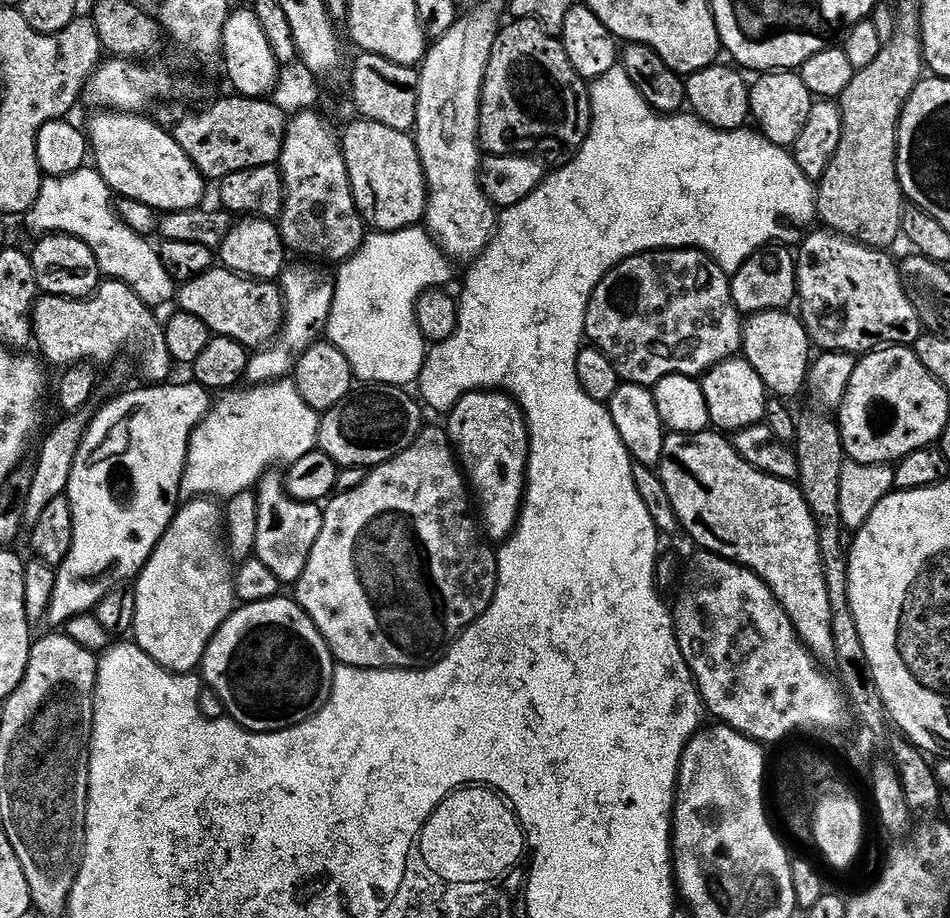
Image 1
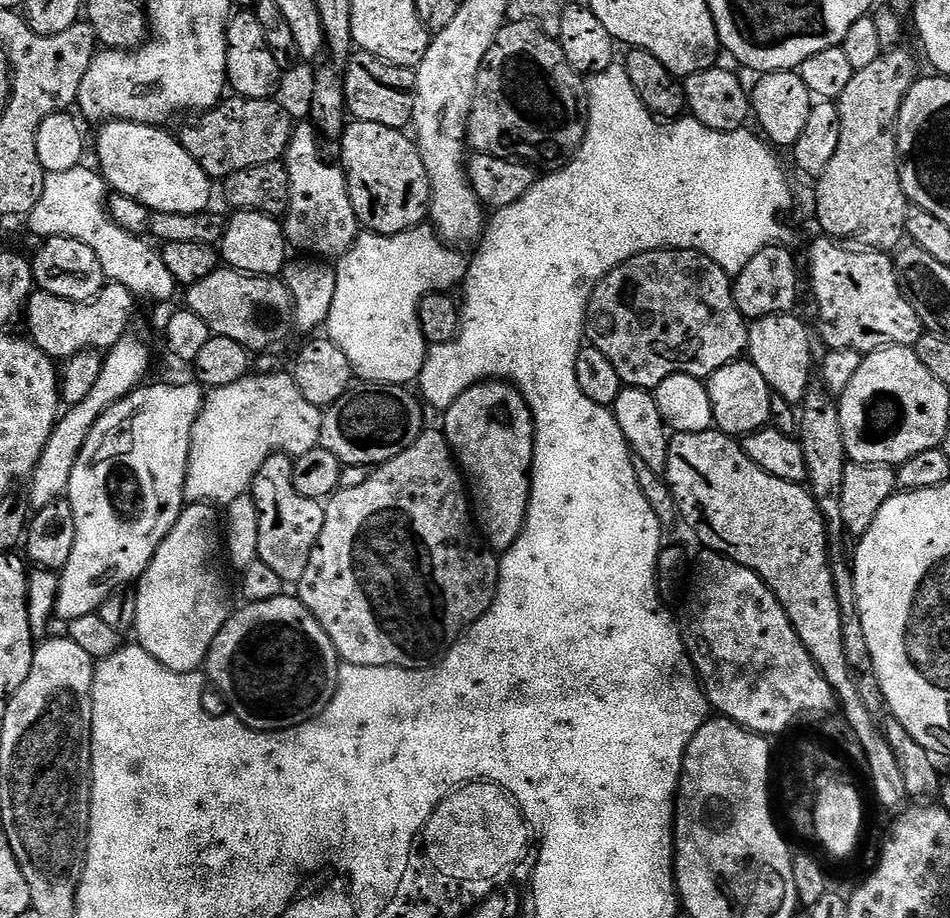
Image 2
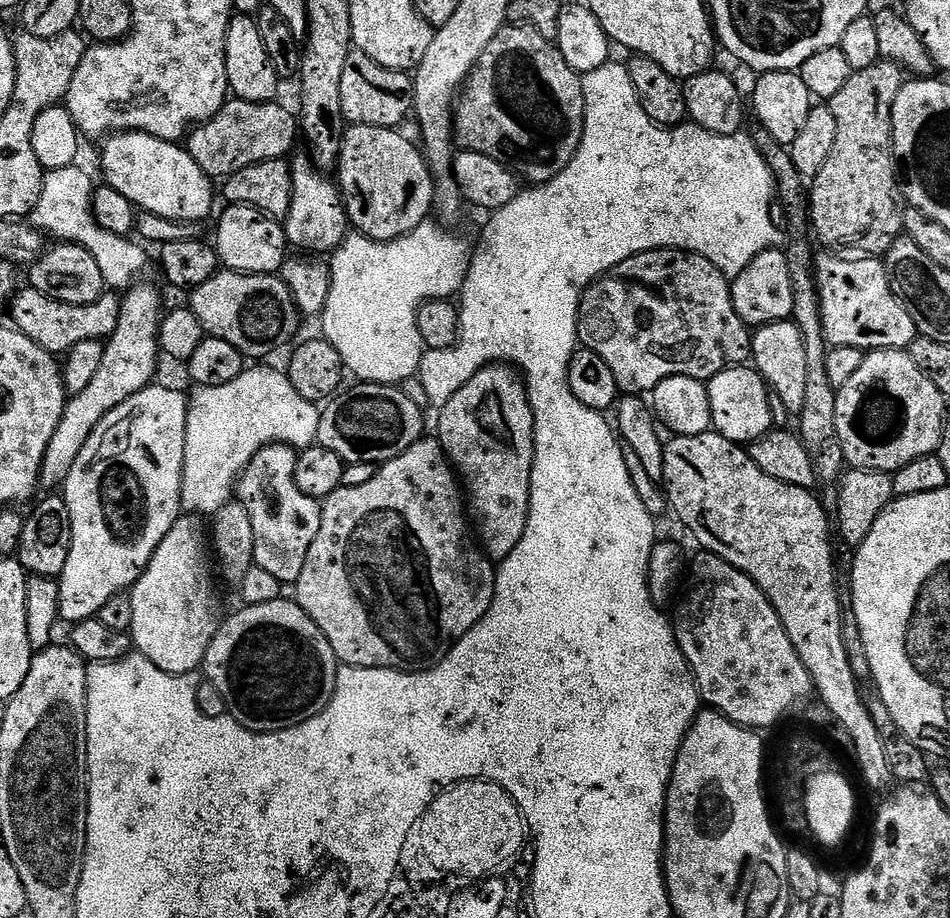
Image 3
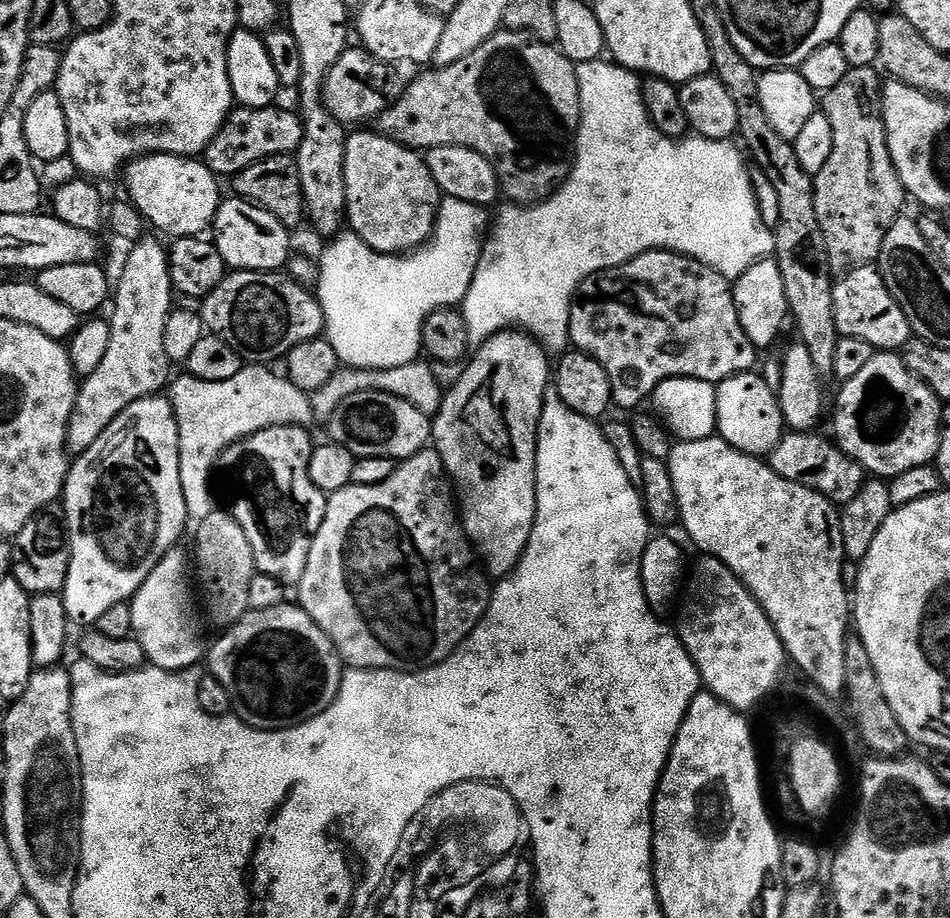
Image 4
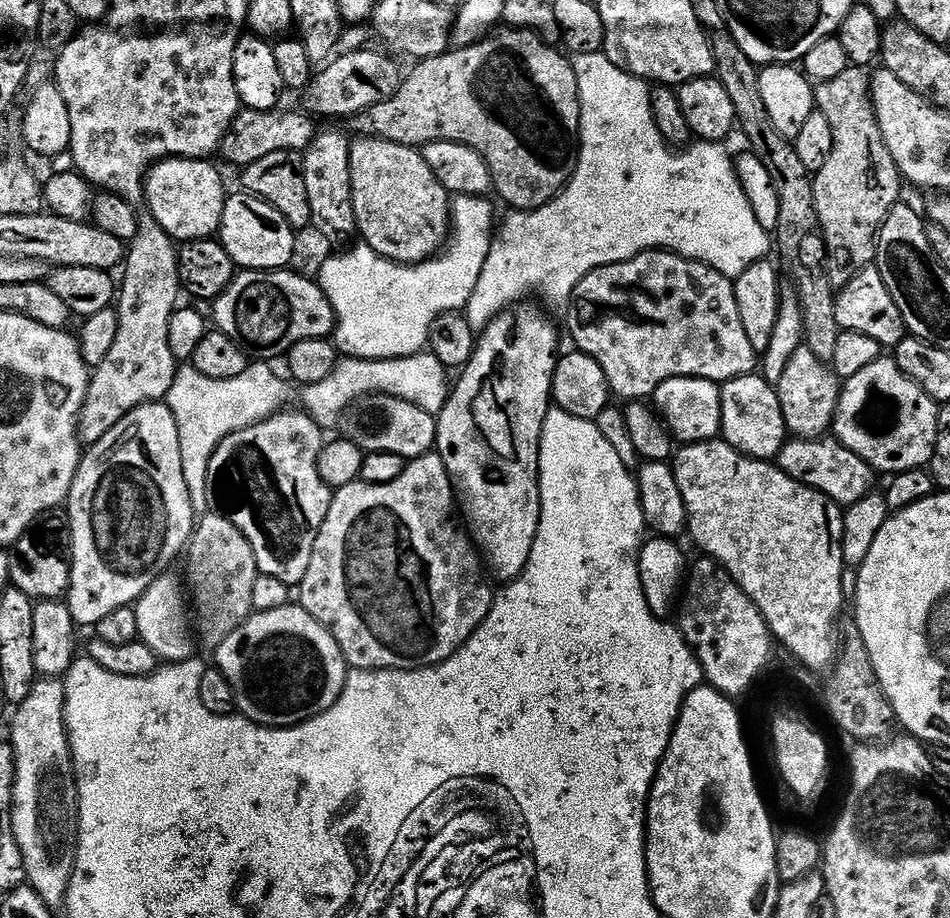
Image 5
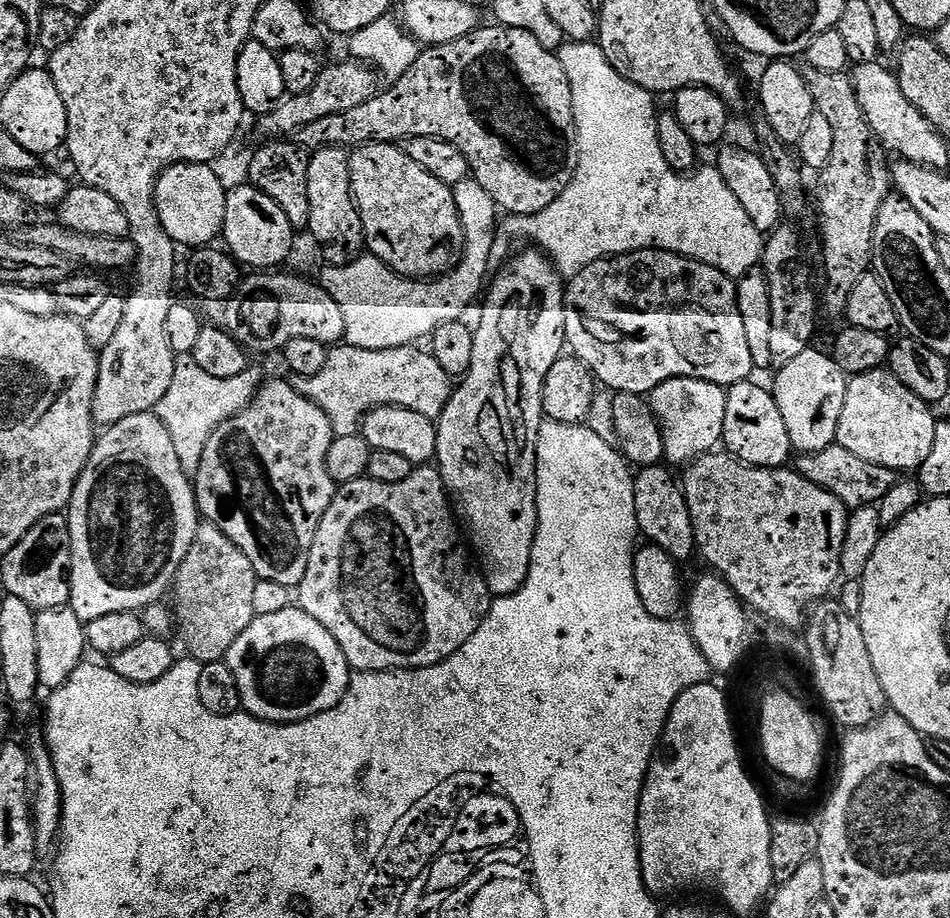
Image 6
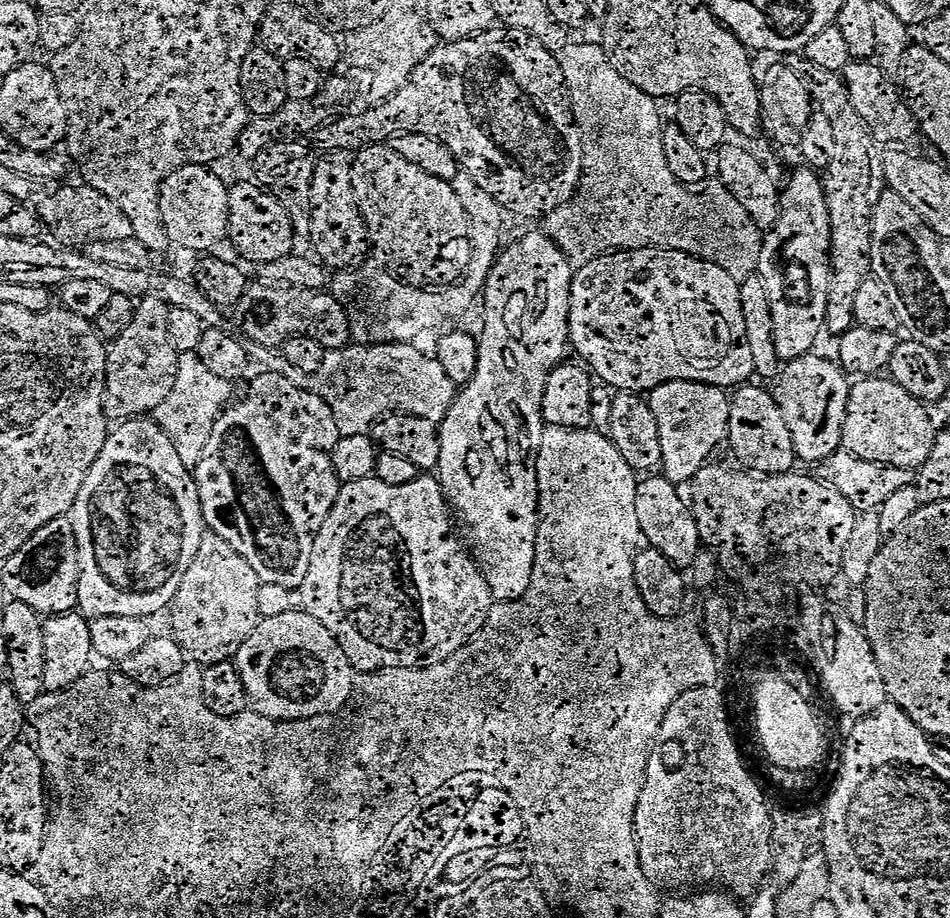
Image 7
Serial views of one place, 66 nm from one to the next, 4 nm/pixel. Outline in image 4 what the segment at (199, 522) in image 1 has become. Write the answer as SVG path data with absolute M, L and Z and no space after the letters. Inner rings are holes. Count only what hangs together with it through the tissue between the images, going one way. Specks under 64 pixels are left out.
M171 548L130 600L134 638L142 646L147 663L167 672L197 667L206 656L206 644L204 648L200 637L200 612L196 609L196 596L188 581L188 560L182 549Z

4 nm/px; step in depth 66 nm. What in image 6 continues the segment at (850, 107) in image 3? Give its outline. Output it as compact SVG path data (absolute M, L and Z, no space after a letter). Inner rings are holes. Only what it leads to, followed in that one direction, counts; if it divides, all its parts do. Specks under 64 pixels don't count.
M847 71L819 74L818 80L824 83L824 100L815 82L808 86L810 98L816 101L816 111L826 114L830 126L834 126L834 154L830 154L830 162L818 176L820 232L824 235L822 312L832 320L843 321L854 286L858 286L863 276L869 275L872 267L874 226L878 210L890 194L890 160L866 122L862 106L858 106L858 94L851 75Z

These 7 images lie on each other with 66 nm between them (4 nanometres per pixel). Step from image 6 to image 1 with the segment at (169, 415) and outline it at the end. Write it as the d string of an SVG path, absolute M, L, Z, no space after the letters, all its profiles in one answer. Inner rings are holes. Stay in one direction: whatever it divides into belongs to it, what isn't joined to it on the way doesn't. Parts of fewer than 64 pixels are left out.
M291 379L273 380L270 384L245 387L245 392L232 390L209 408L207 416L192 432L188 443L188 457L180 483L180 494L185 501L197 498L231 498L240 492L255 489L265 472L275 469L276 464L287 466L298 458L317 451L320 442L321 413L315 412L298 394Z

